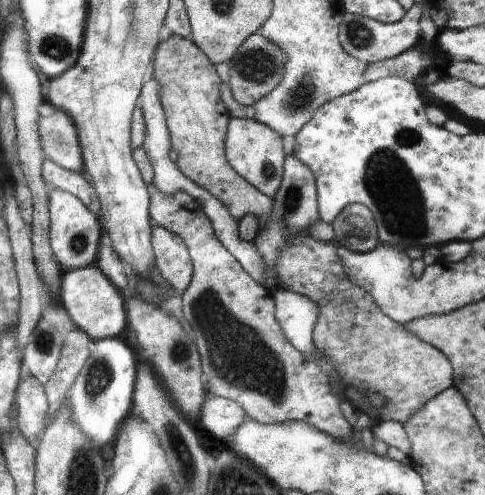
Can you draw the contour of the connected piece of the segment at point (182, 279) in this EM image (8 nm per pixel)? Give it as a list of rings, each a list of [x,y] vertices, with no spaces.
[[[154,225],[151,240],[155,265],[163,279],[176,291],[186,292],[193,280],[193,262],[183,238],[165,227]]]

